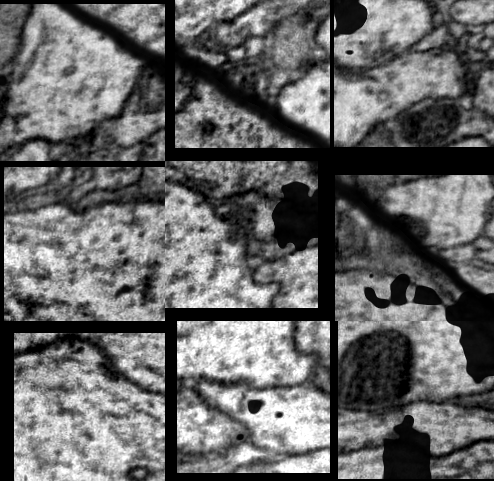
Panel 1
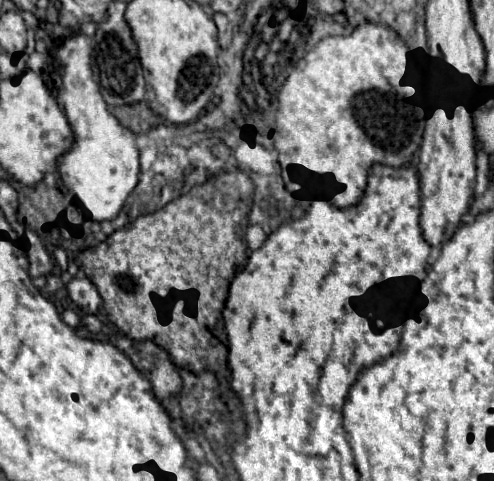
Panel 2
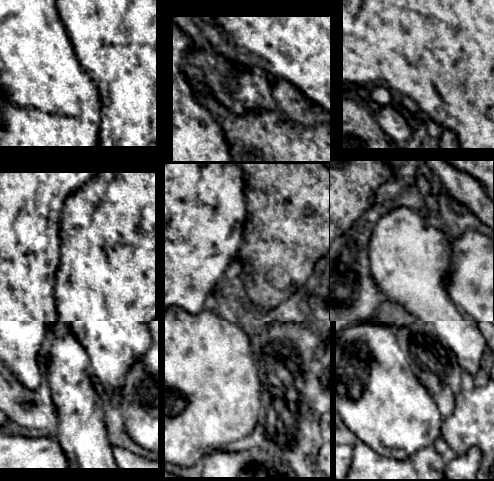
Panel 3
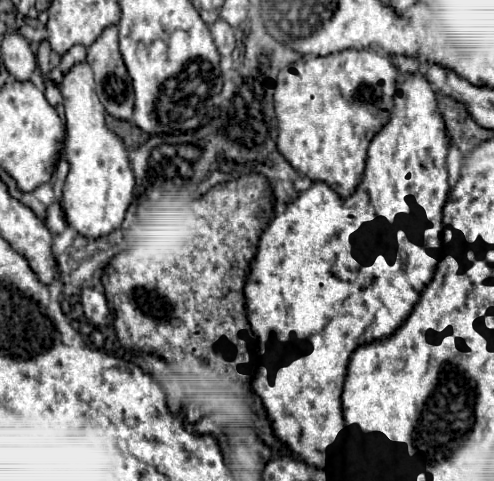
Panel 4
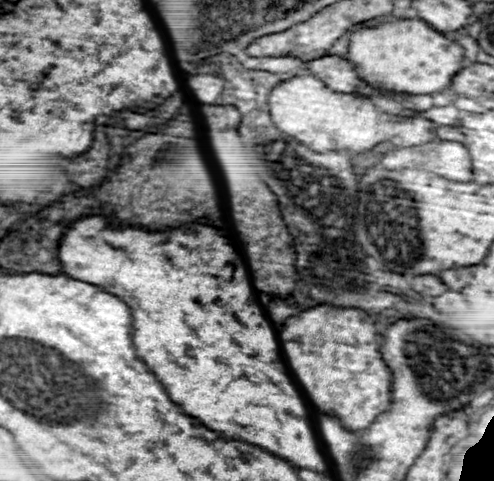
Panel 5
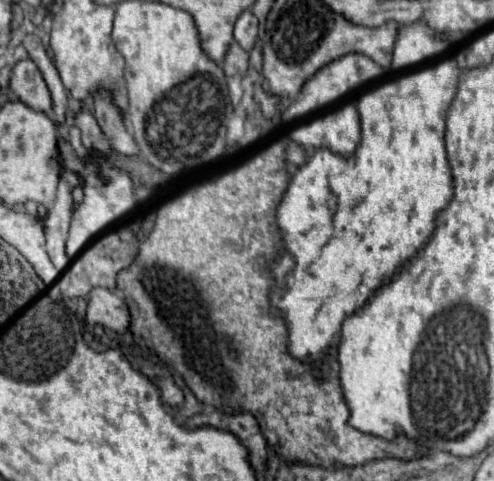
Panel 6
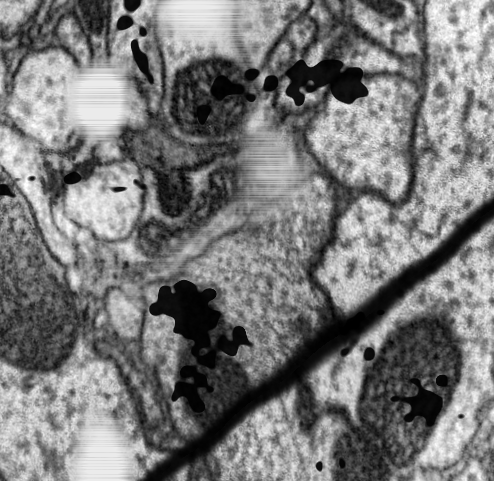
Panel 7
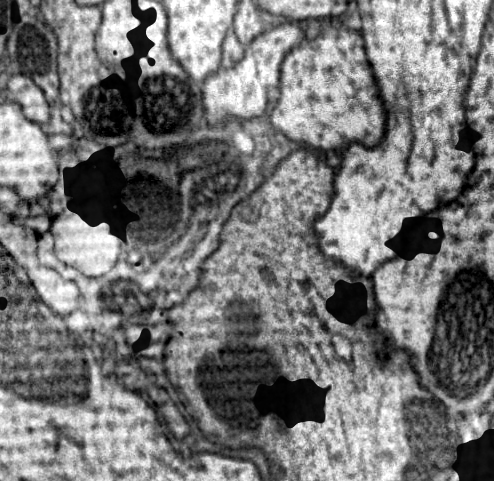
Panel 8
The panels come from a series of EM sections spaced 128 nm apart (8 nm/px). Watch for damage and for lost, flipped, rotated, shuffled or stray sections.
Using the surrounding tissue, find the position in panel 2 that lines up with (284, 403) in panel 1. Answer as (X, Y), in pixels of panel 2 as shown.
(426, 214)

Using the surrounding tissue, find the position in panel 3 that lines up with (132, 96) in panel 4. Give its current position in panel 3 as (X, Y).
(406, 342)

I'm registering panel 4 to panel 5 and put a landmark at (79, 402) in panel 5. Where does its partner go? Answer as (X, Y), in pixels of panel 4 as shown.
(459, 359)

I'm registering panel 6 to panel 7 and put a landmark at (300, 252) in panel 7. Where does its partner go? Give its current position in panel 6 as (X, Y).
(271, 207)

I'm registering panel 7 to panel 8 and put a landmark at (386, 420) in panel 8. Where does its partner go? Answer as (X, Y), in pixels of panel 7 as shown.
(324, 431)

